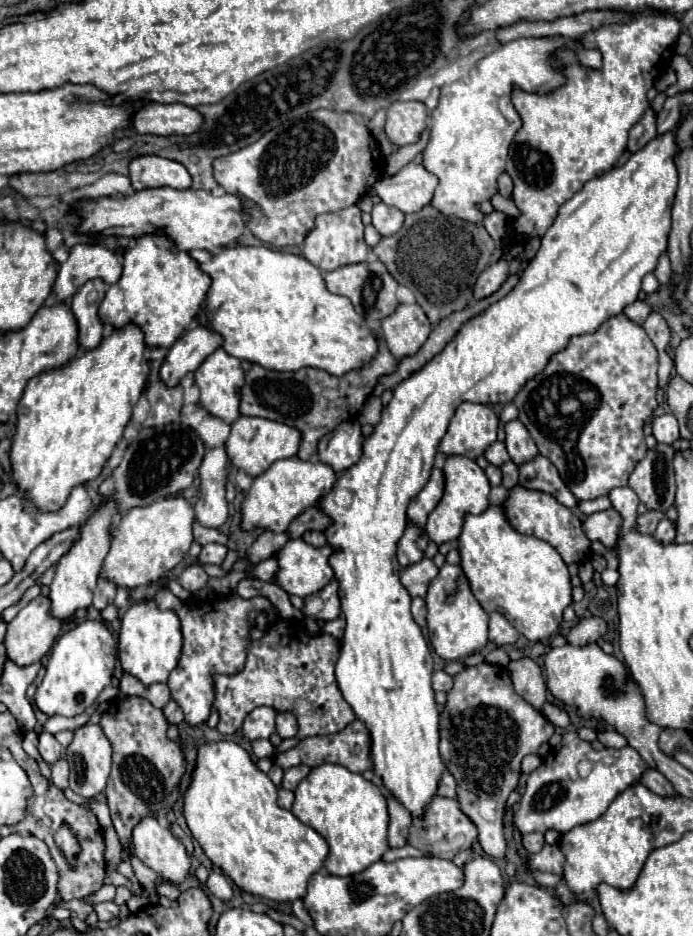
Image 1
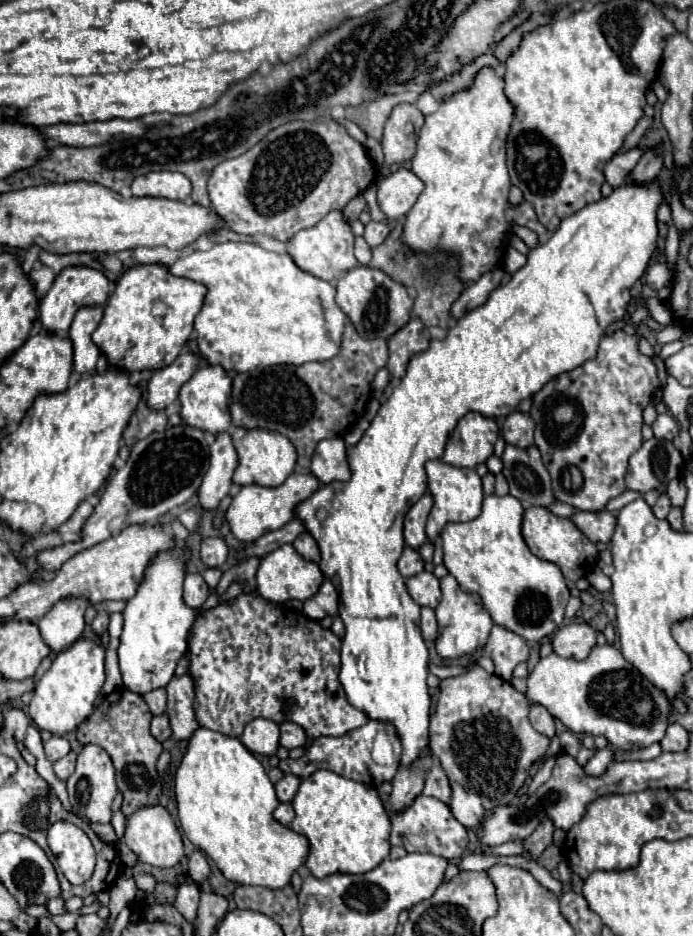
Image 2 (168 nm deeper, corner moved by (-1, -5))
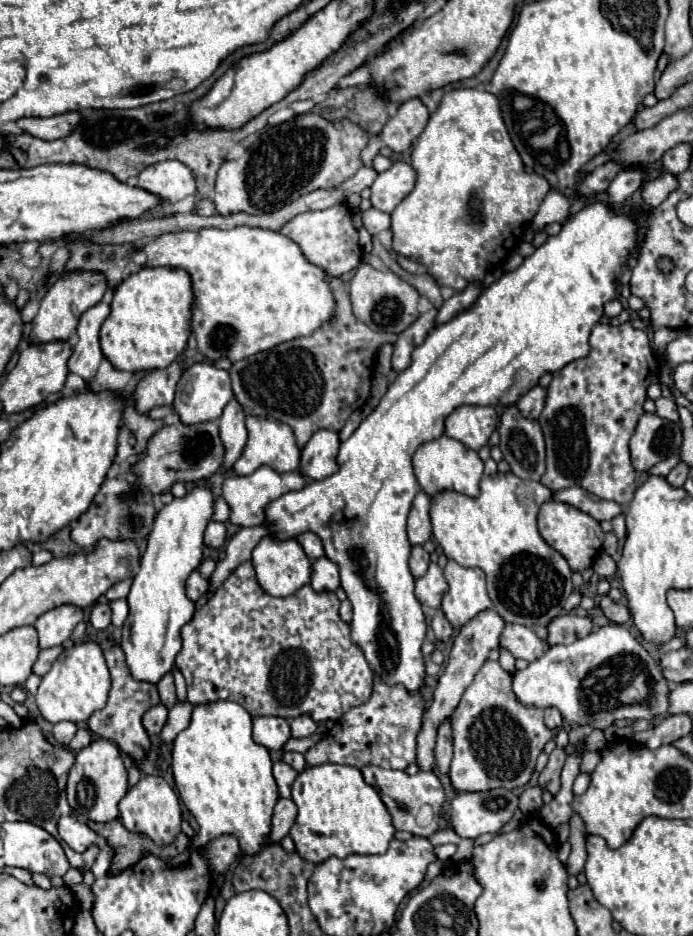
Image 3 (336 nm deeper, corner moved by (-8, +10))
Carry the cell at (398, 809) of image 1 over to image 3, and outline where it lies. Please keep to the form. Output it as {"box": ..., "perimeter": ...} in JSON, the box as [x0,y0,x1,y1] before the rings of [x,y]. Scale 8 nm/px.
{"box":[417,608,505,770],"perimeter":[[[487,608],[485,612],[479,612],[473,620],[469,620],[469,624],[465,624],[465,628],[459,630],[459,634],[457,634],[457,638],[453,642],[453,648],[451,648],[451,654],[449,654],[449,662],[445,666],[445,672],[439,678],[439,684],[435,688],[433,702],[427,708],[425,716],[423,716],[423,728],[419,732],[419,740],[417,740],[417,764],[419,764],[421,770],[431,770],[431,766],[435,762],[433,748],[435,748],[435,738],[437,738],[439,724],[447,716],[451,716],[453,708],[457,708],[457,704],[461,700],[461,694],[471,684],[473,676],[483,666],[483,662],[487,660],[489,652],[493,648],[499,648],[499,638],[501,638],[503,628],[505,628],[505,622],[501,620],[501,616],[497,616],[497,612],[493,608]]]}

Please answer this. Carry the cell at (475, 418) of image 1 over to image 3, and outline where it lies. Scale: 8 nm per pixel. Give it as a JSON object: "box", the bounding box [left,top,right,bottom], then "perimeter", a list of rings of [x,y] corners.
{"box":[445,406,497,450],"perimeter":[[[457,406],[445,420],[445,434],[449,438],[459,440],[461,444],[465,444],[471,450],[479,450],[481,446],[487,444],[491,432],[497,428],[497,412],[493,406]]]}

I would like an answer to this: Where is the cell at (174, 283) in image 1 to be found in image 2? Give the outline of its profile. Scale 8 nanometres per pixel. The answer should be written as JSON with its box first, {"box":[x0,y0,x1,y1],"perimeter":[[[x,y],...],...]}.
{"box":[92,265,206,371],"perimeter":[[[134,265],[128,271],[122,273],[122,277],[116,283],[114,293],[110,295],[106,307],[104,307],[104,317],[100,325],[96,327],[92,339],[100,347],[100,351],[108,357],[110,365],[118,365],[126,371],[142,371],[142,369],[160,369],[170,365],[184,343],[188,341],[192,329],[194,329],[194,319],[198,311],[202,309],[206,297],[206,287],[202,283],[194,283],[190,279],[174,277],[170,275],[166,265]]]}

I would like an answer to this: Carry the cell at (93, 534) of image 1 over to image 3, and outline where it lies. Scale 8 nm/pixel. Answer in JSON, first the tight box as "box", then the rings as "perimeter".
{"box":[35,606,83,648],"perimeter":[[[59,606],[41,614],[35,622],[39,648],[53,648],[67,642],[77,622],[83,620],[83,610],[77,606]]]}

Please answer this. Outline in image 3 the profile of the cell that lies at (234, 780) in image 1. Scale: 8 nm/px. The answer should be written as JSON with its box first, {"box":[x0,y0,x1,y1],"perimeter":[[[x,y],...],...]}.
{"box":[173,700,277,854],"perimeter":[[[217,700],[213,704],[197,704],[191,714],[191,724],[173,740],[173,778],[177,792],[189,812],[199,824],[199,836],[191,840],[193,846],[203,848],[209,840],[221,834],[235,834],[245,854],[257,854],[271,830],[273,806],[277,802],[277,786],[271,774],[269,750],[251,738],[249,712],[229,700]]]}

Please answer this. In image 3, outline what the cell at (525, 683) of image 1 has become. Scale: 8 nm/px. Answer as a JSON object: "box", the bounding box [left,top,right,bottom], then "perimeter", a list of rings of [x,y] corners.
{"box":[545,708,561,730],"perimeter":[[[549,708],[545,710],[545,726],[549,730],[555,730],[561,726],[561,712],[557,708]]]}

